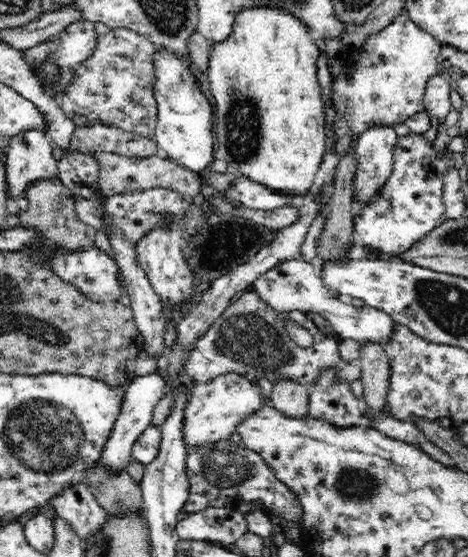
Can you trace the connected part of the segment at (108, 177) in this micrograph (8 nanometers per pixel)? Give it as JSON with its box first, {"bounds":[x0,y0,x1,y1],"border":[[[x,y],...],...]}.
{"bounds":[89,152,201,199],"border":[[[107,152],[89,153],[89,155],[99,161],[99,178],[97,178],[96,186],[99,186],[100,192],[105,197],[125,194],[133,190],[147,190],[150,187],[165,187],[177,191],[185,199],[190,199],[199,194],[199,190],[201,190],[197,173],[162,154],[147,158],[129,158]]]}

